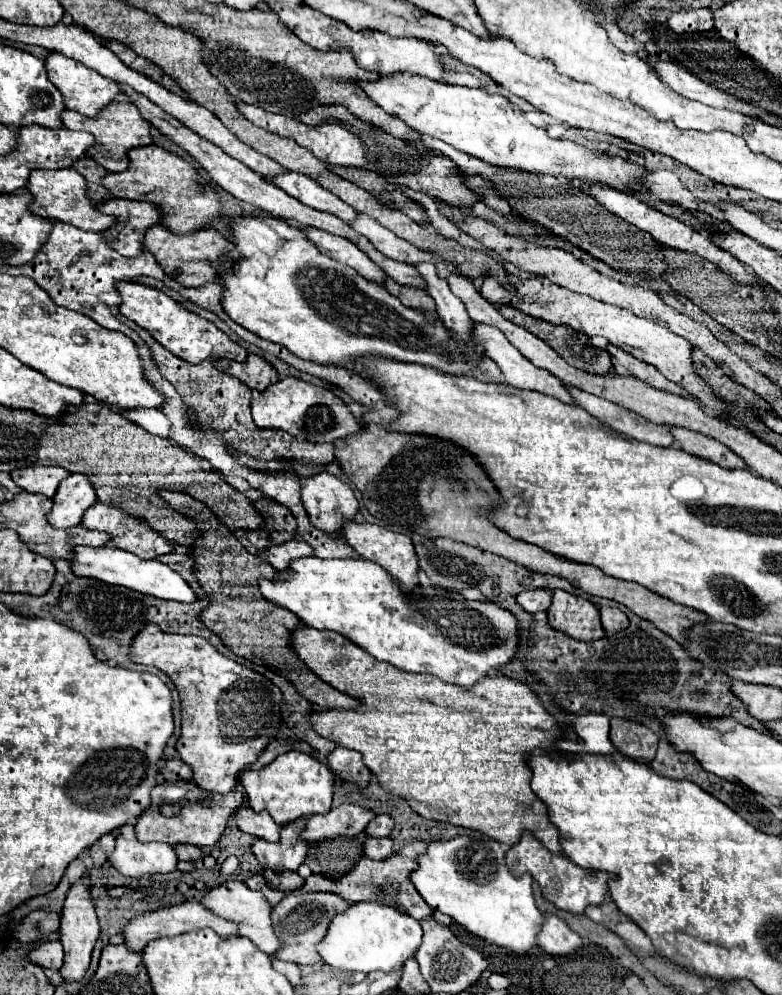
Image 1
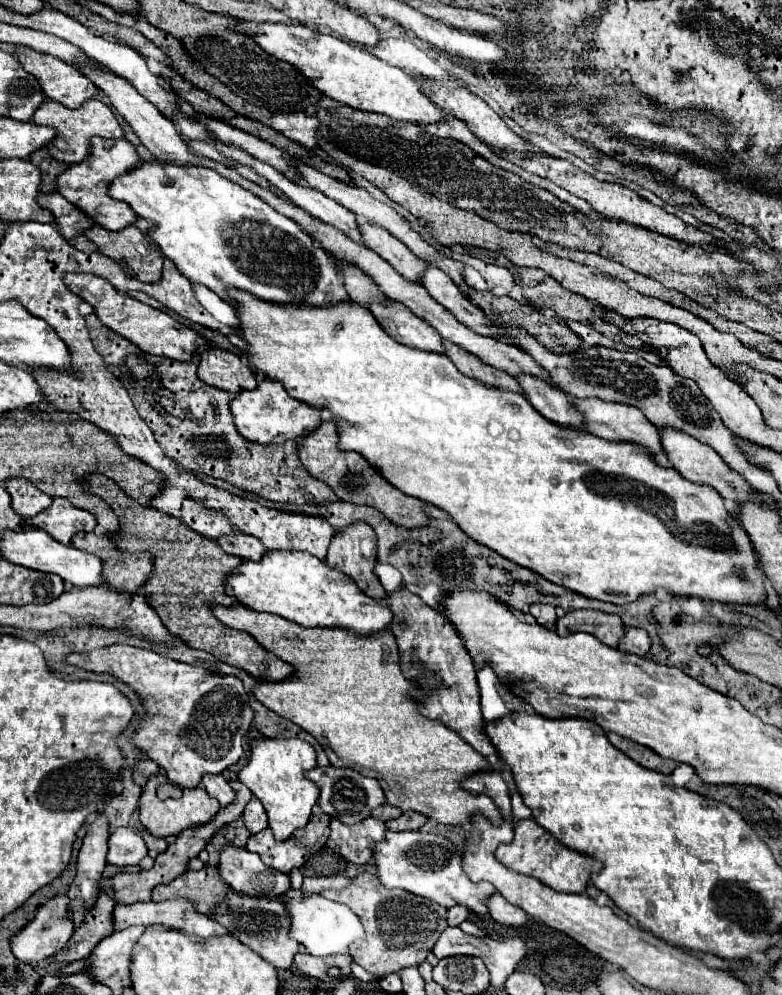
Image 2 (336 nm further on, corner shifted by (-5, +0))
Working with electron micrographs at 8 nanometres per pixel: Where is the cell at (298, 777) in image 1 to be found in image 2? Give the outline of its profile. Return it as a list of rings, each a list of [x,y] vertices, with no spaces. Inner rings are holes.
[[[249,740],[251,758],[239,772],[239,782],[243,782],[251,794],[263,804],[269,818],[269,828],[277,840],[287,840],[297,828],[303,828],[309,822],[311,808],[317,802],[319,790],[311,780],[305,778],[305,772],[315,768],[315,750],[309,742],[293,740]]]

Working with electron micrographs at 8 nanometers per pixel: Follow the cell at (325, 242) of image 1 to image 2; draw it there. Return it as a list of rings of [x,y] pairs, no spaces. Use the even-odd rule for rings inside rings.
[[[399,302],[371,304],[369,310],[373,312],[373,316],[381,324],[381,328],[391,338],[395,338],[399,344],[405,344],[409,348],[417,348],[423,352],[445,354],[443,338],[437,334],[437,330],[431,328],[419,316],[415,316],[403,304],[399,304]]]

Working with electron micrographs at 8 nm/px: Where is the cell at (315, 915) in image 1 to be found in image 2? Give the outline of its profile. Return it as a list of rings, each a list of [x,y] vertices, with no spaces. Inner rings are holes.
[[[229,892],[223,896],[223,902],[217,904],[215,914],[209,918],[217,920],[221,926],[229,930],[239,942],[249,946],[261,958],[265,958],[275,968],[289,968],[293,964],[293,956],[299,950],[299,942],[289,940],[289,918],[285,906],[275,898],[251,898],[239,896],[237,892]]]

